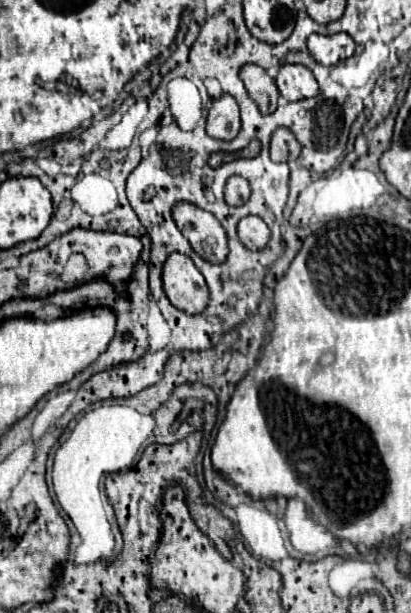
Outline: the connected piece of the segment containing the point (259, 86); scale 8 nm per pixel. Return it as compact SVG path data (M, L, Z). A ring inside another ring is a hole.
M245 65L241 69L241 79L249 91L249 97L257 103L257 107L263 115L269 115L277 109L279 89L277 89L275 81L267 75L265 69L261 69L257 65Z

